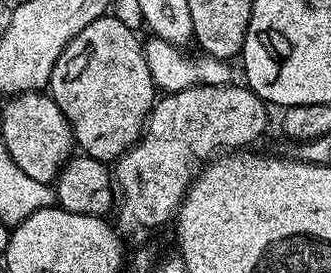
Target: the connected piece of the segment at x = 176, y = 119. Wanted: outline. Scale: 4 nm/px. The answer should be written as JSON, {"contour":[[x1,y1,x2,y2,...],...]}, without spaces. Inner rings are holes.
{"contour":[[198,84,185,90,168,92,156,100,150,115,147,116,147,124,143,126,142,137,129,152,121,154,113,165,113,181,117,186,117,213,119,209,118,224,124,230,135,229,138,225,155,229,166,221,168,224,179,212,179,205,183,202,188,184,200,162,220,151,242,150,250,146,247,145,250,141,257,140,266,131,268,106,252,89,247,88,246,84,238,84]]}

